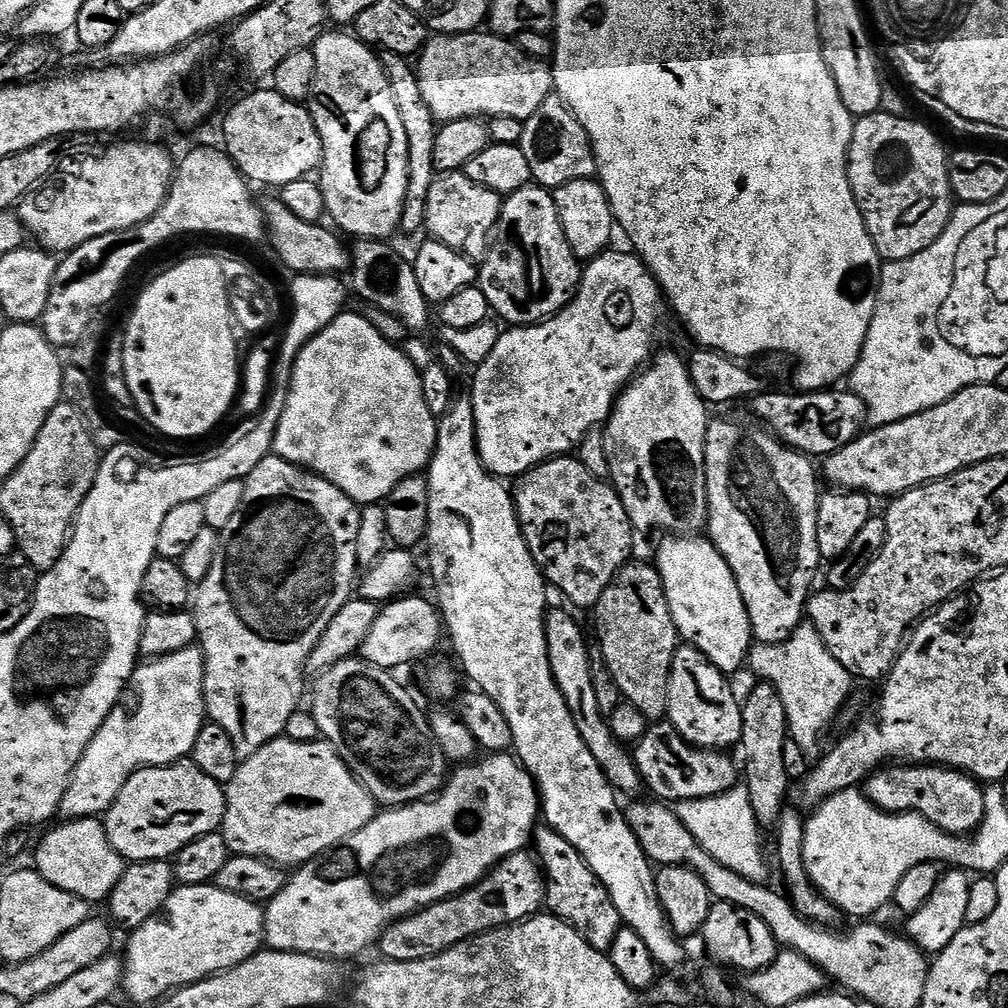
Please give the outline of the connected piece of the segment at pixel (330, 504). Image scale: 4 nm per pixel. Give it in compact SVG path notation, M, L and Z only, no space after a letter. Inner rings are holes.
M275 454L262 458L258 466L248 475L244 481L244 493L242 494L242 506L230 518L230 523L219 529L220 541L214 554L214 562L210 566L210 574L195 589L194 615L196 618L196 635L198 647L204 654L204 711L211 723L222 726L230 738L234 738L234 750L241 758L247 758L266 746L271 740L277 739L283 733L286 726L286 718L294 714L301 707L300 695L305 695L304 676L306 677L306 665L314 646L318 646L318 638L330 626L332 619L342 610L342 606L348 600L353 599L354 585L358 580L358 565L356 562L356 543L358 542L358 526L360 525L360 508L356 501L352 500L338 486L330 481L323 480L315 472L309 472L306 468L290 463Z

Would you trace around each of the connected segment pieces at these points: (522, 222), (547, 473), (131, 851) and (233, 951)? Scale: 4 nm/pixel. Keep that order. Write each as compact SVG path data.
M539 186L511 192L500 205L498 235L478 268L478 287L486 294L489 309L509 320L507 323L512 326L539 324L571 304L580 287L581 275L582 264L573 254L570 242L566 242L555 195Z
M572 454L543 460L538 467L519 477L517 484L520 485L514 488L514 499L520 529L534 562L543 571L545 581L555 591L557 588L570 603L591 609L602 598L606 586L610 586L625 564L633 559L634 529L622 498L607 479L590 474L582 461Z
M191 762L139 768L114 798L102 823L114 850L128 862L168 860L190 842L217 831L224 822L225 789Z
M215 883L180 886L173 891L159 914L150 917L129 936L132 937L128 940L128 956L123 957L123 995L128 995L136 1004L155 1005L177 988L207 980L217 972L224 972L227 968L246 962L261 951L265 943L264 908L257 901L247 900L216 887Z

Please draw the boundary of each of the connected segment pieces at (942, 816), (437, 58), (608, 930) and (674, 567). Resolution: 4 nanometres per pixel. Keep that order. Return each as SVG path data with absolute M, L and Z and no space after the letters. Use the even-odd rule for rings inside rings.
M939 764L884 766L872 773L862 791L870 803L884 812L917 812L934 826L952 836L967 836L976 831L984 817L984 788L967 772Z
M488 30L433 35L419 53L419 60L418 75L422 98L426 106L430 106L437 122L502 116L525 121L531 118L538 106L542 106L542 102L546 102L546 98L554 92L552 69L545 61L527 56L519 43L502 36L494 36Z
M547 826L537 827L534 833L534 848L536 844L535 859L538 861L546 877L546 908L551 915L571 924L594 946L594 950L607 953L611 949L614 938L620 933L622 921L606 886L592 873L590 866L558 834L553 828Z
M668 534L661 540L664 541L656 548L654 567L660 571L679 639L698 649L720 672L733 674L740 667L743 669L754 637L738 582L726 558L722 558L708 538L681 538Z

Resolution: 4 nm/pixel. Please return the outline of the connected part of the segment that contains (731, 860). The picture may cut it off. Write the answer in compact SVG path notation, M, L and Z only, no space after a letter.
M737 786L729 792L701 800L686 800L675 805L674 811L681 822L694 834L694 838L719 864L742 874L742 878L759 881L760 867L764 864L764 852L760 849L760 823L754 818L754 806L750 806L747 788Z

